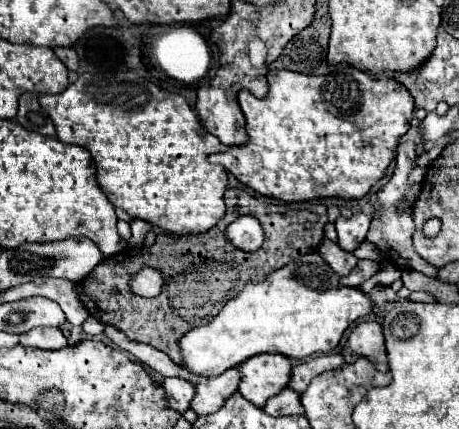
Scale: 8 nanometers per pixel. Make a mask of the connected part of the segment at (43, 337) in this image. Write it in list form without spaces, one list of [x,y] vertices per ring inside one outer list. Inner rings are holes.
[[[48,327],[48,329],[30,329],[28,333],[20,335],[20,343],[26,347],[40,347],[40,349],[62,349],[68,345],[66,337],[58,327]]]

